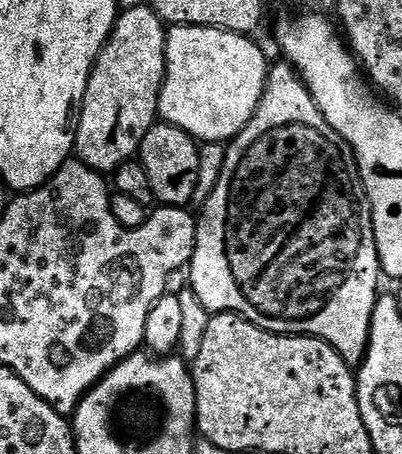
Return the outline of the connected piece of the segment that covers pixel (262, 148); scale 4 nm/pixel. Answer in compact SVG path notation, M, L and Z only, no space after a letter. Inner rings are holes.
M279 60L279 63L272 65L267 72L267 83L263 89L263 95L259 101L259 107L254 116L249 120L249 124L239 135L231 139L226 147L227 155L223 161L221 168L221 176L217 180L217 184L213 188L213 192L209 195L206 202L202 203L200 213L197 218L197 229L195 231L195 251L189 263L189 271L191 270L191 290L195 293L195 298L204 306L205 309L211 310L212 315L216 314L240 314L245 320L249 320L254 326L260 326L262 330L268 330L274 334L289 334L292 336L306 336L308 338L319 338L322 342L328 342L335 351L347 361L348 366L355 368L362 363L367 357L367 341L369 340L369 332L371 331L371 317L373 316L373 308L375 307L376 298L380 297L379 278L381 279L381 267L379 265L379 253L377 252L377 244L375 243L375 229L373 228L373 220L371 219L371 203L367 201L367 189L363 186L363 178L359 174L359 165L355 163L355 154L350 146L341 137L332 126L325 120L325 116L317 108L317 104L313 100L313 96L307 91L307 85L303 83L303 79L298 70L286 60Z

